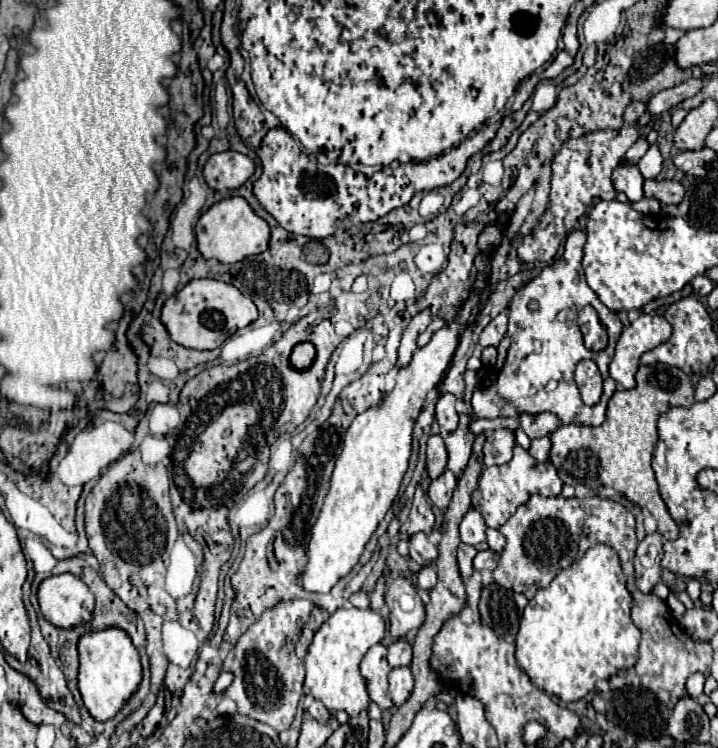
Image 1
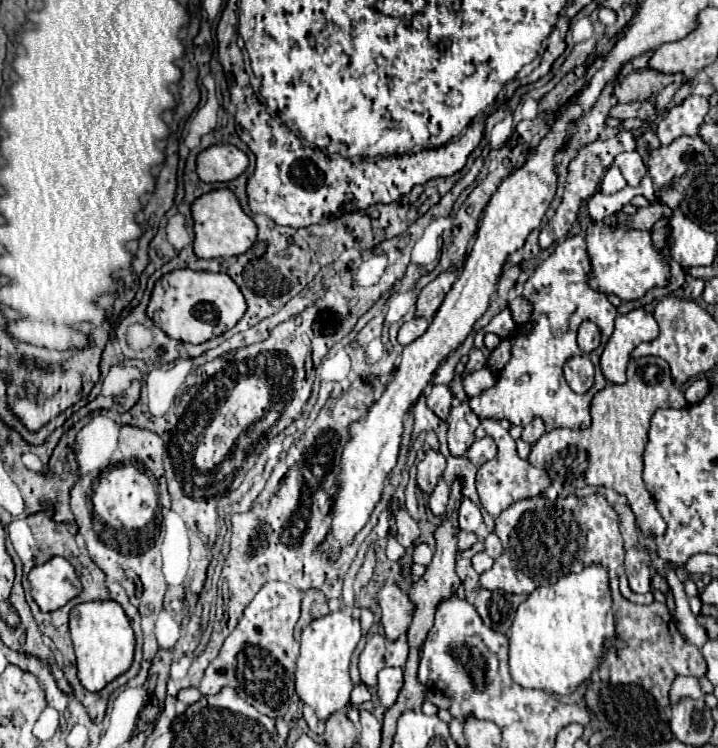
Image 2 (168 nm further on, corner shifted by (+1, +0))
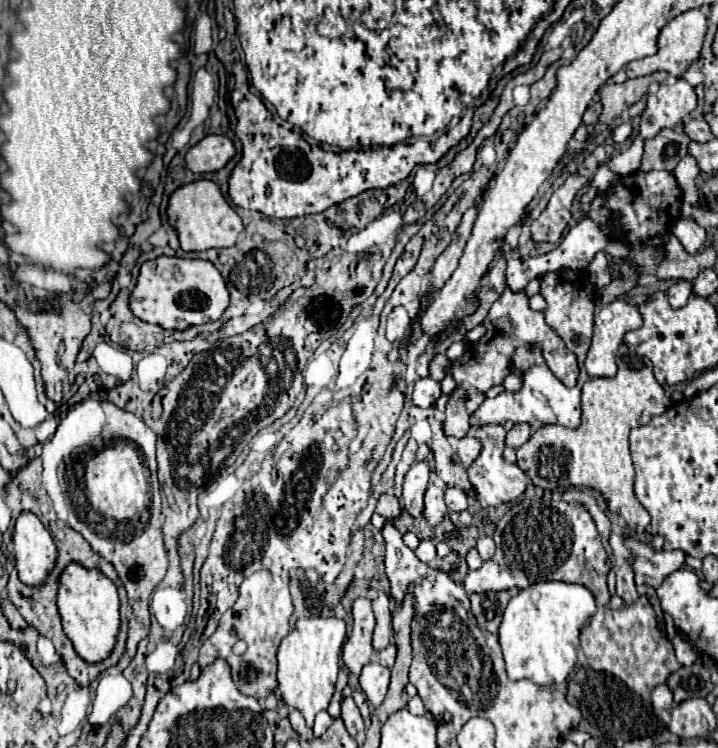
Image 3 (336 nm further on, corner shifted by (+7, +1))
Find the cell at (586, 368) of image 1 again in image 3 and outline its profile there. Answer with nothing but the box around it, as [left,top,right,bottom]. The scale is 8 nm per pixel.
[443,286,579,438]

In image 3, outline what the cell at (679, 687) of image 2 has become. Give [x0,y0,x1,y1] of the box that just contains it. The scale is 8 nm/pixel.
[651,684,671,710]

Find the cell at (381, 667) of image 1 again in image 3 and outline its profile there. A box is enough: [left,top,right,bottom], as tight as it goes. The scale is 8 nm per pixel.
[343,598,375,674]

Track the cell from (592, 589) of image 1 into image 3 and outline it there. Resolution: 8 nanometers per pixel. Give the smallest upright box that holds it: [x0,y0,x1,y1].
[499,582,595,686]

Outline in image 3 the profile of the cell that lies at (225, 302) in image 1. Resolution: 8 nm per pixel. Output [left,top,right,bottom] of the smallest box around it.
[129,256,229,330]

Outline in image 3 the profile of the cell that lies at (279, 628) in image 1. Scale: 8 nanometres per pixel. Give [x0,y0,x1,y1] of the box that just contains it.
[199,570,293,700]

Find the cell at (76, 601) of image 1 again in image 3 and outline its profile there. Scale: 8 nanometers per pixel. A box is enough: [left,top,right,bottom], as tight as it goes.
[13,512,57,586]

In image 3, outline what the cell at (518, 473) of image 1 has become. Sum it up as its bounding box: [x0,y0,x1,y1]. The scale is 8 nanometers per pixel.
[467,426,529,506]

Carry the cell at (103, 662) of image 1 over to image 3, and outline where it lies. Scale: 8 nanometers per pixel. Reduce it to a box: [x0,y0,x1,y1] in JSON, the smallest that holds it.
[57,562,119,662]

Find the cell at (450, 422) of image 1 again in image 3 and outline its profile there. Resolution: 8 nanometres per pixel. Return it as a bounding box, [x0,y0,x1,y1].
[411,378,441,408]

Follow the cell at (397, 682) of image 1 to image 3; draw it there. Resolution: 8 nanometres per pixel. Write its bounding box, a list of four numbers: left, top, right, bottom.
[359,662,389,706]

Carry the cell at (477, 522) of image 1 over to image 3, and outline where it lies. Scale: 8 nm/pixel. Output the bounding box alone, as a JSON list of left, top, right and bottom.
[445,488,467,512]

